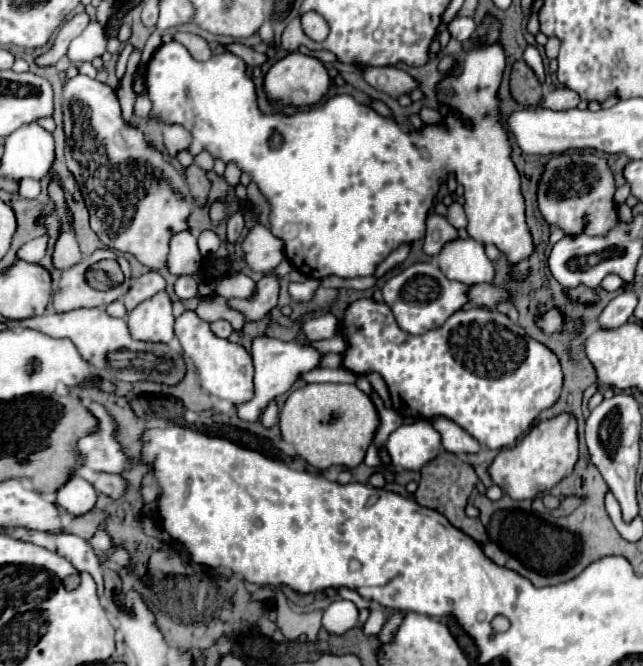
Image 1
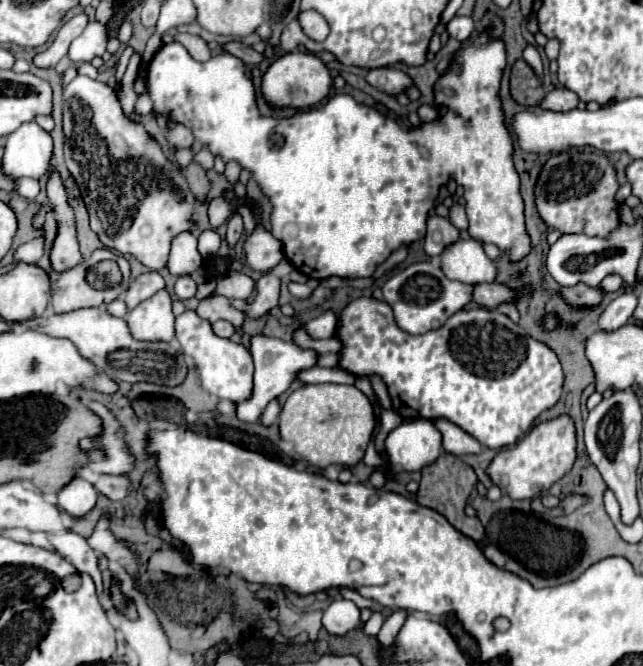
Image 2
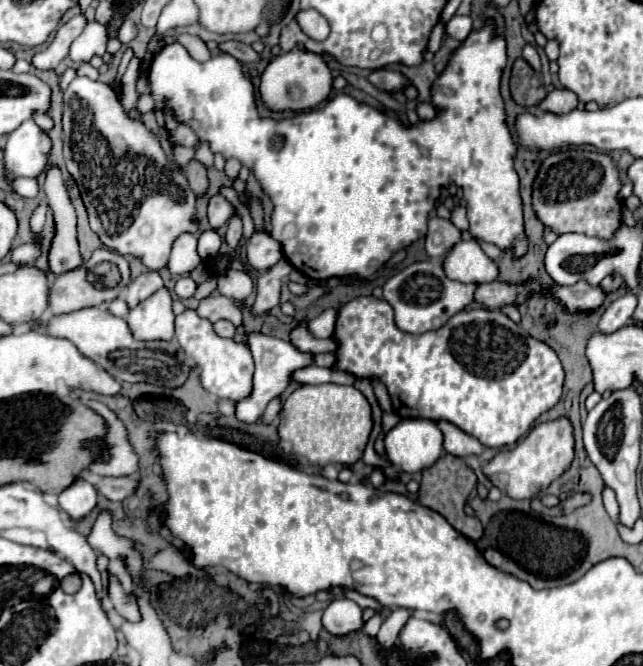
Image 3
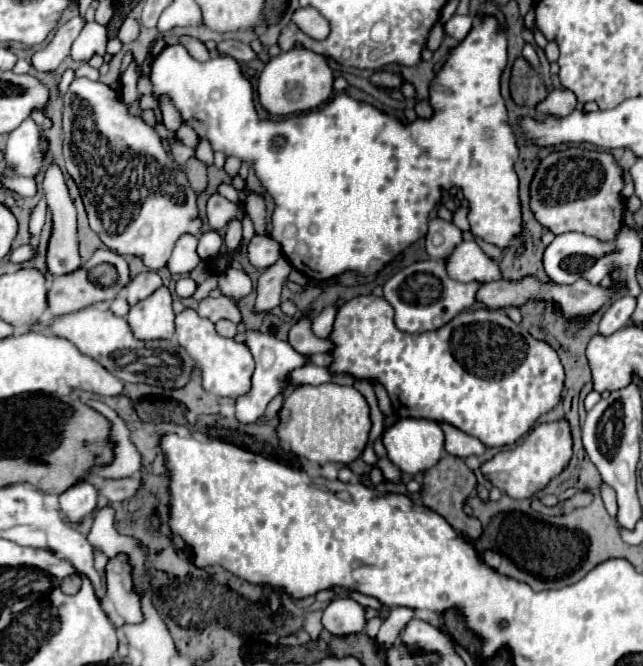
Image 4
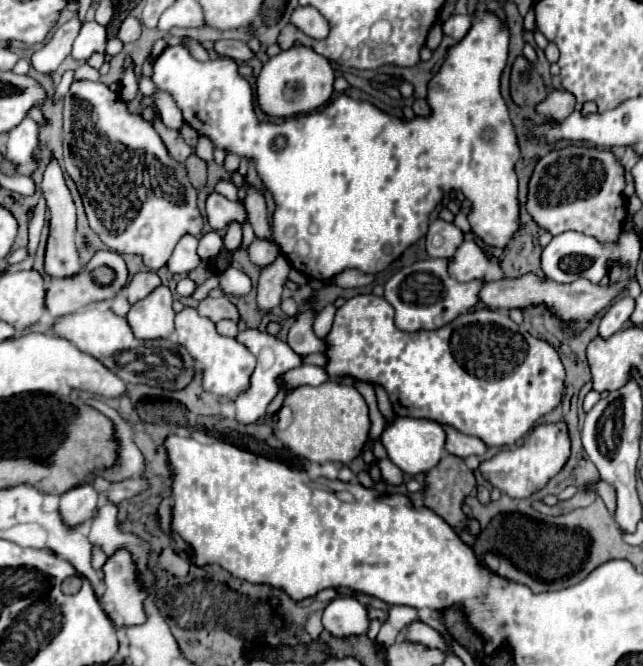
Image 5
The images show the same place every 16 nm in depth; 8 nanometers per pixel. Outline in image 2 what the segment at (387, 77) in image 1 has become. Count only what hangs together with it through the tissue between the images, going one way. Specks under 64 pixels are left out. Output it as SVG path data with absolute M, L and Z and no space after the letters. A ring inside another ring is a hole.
M376 68L376 70L370 70L368 76L366 76L366 80L374 88L378 88L378 90L390 94L390 96L394 96L398 92L404 92L406 88L412 86L412 80L402 70L392 70L392 68Z

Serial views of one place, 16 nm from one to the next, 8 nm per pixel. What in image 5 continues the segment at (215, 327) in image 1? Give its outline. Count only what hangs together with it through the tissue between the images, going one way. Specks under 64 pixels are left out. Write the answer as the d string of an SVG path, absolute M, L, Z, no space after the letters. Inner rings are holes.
M220 320L218 324L216 324L216 328L218 328L218 332L222 334L222 336L238 336L238 324L234 322L234 320Z

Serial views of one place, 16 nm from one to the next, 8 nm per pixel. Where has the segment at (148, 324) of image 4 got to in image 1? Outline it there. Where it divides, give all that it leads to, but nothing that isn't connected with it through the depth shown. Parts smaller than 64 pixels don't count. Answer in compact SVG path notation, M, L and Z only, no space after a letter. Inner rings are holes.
M168 292L144 300L128 314L130 334L144 342L170 342L174 338L174 314Z

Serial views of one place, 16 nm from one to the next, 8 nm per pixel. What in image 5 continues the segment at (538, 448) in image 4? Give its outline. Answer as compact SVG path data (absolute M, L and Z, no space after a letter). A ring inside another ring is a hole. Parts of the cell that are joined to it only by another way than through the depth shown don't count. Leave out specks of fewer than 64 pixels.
M540 424L534 428L530 438L512 450L502 450L490 460L480 462L480 474L500 492L512 498L528 498L536 490L540 490L552 476L560 472L570 456L570 440L564 424Z

